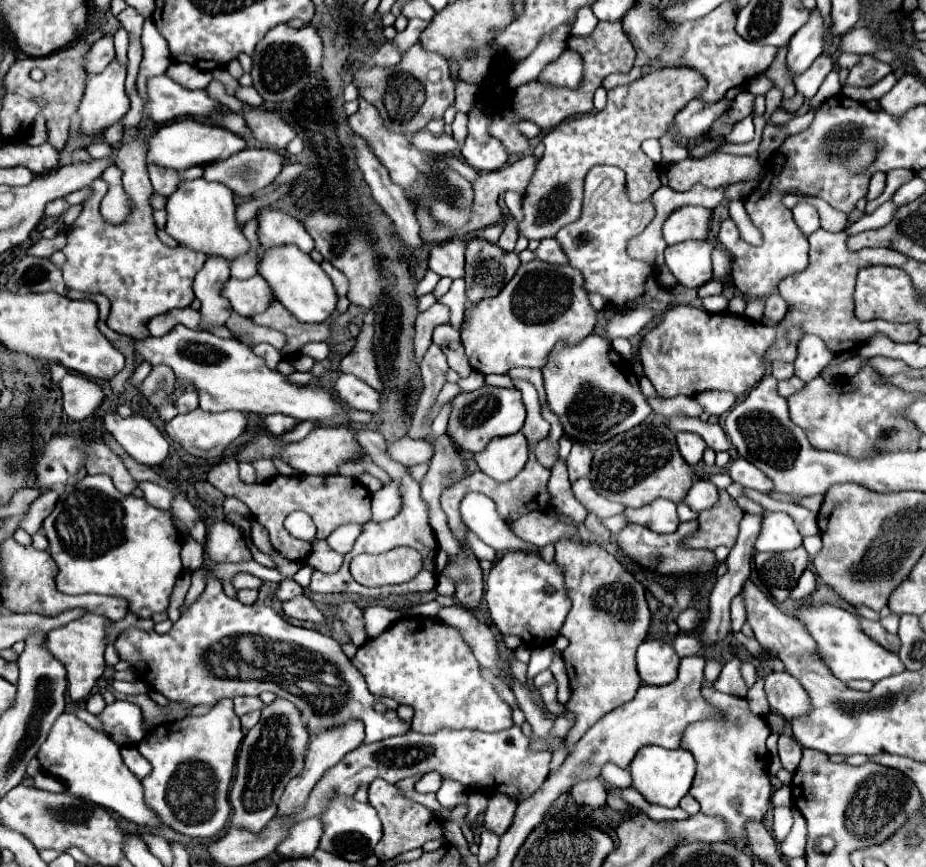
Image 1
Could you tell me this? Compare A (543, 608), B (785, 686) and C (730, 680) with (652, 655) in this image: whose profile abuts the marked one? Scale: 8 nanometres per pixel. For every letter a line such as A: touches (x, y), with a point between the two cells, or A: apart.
A: apart
B: apart
C: apart

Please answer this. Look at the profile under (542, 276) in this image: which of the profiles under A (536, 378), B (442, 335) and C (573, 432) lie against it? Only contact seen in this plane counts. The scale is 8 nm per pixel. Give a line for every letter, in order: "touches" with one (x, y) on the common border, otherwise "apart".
A: touches (523, 366)
B: touches (464, 349)
C: touches (566, 342)

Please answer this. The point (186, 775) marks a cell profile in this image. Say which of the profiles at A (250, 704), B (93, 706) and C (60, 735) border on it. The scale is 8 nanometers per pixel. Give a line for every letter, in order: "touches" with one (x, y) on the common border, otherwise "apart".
A: touches (233, 709)
B: apart
C: touches (147, 806)

